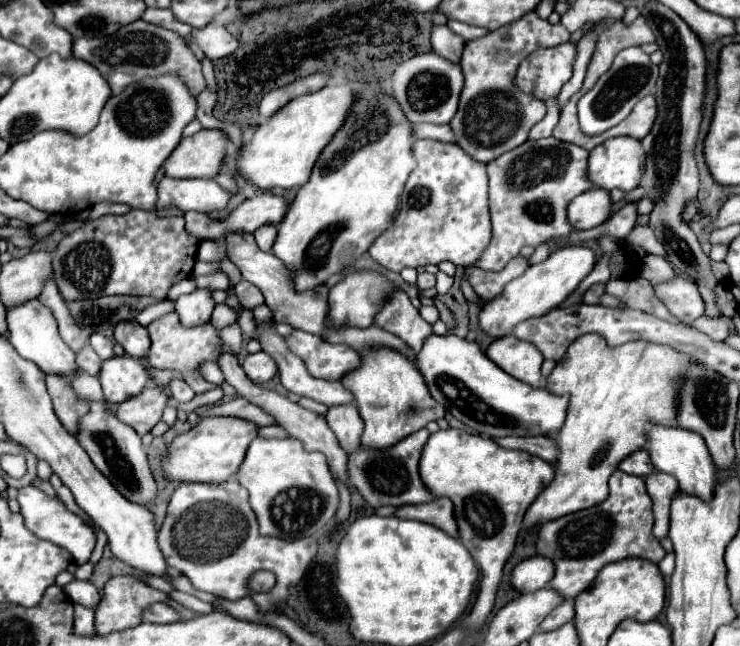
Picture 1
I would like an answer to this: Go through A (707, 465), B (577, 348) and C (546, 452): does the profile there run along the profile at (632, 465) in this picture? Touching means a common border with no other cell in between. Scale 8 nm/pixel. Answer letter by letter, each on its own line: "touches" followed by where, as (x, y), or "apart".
A: touches (649, 458)
B: touches (628, 454)
C: apart

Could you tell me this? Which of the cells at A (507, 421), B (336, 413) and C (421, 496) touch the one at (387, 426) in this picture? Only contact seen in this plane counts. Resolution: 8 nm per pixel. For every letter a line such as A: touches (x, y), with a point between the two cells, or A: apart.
A: touches (428, 388)
B: touches (362, 421)
C: touches (393, 444)

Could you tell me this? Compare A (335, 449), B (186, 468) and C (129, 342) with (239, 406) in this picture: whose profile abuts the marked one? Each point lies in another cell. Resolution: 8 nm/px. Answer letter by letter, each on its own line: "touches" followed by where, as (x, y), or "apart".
A: touches (259, 407)
B: touches (230, 416)
C: apart

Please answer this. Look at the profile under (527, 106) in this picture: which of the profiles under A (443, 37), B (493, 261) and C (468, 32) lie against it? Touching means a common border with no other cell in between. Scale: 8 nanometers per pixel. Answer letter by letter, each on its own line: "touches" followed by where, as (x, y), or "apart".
A: touches (462, 52)
B: touches (506, 152)
C: touches (478, 38)

